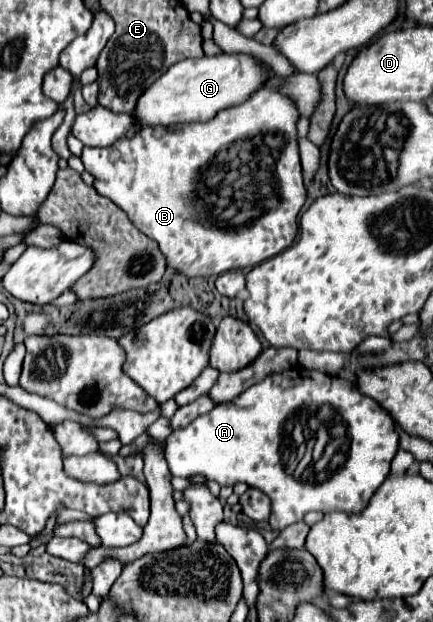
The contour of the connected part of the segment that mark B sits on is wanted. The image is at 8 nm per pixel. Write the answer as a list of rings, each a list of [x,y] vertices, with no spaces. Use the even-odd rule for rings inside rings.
[[[261,89],[261,91],[253,93],[245,103],[235,105],[235,107],[227,107],[205,123],[177,125],[177,127],[169,127],[169,129],[165,129],[165,127],[141,129],[133,137],[121,137],[119,141],[115,141],[109,147],[83,147],[81,161],[83,161],[85,169],[95,179],[95,183],[93,183],[95,191],[99,195],[107,197],[109,201],[113,201],[117,207],[121,207],[139,231],[143,231],[147,237],[151,237],[159,243],[159,249],[167,259],[167,269],[179,271],[187,277],[211,277],[211,275],[217,277],[217,275],[231,271],[231,269],[255,267],[257,263],[267,261],[269,257],[275,257],[277,253],[281,253],[293,245],[297,231],[299,231],[295,219],[305,203],[305,185],[303,185],[303,177],[301,177],[301,159],[299,159],[299,149],[297,149],[297,127],[295,127],[297,117],[299,117],[299,113],[297,113],[293,101],[289,101],[289,97],[285,97],[277,91],[271,91],[271,89]],[[231,149],[237,149],[239,157],[231,157],[229,155]],[[251,155],[255,157],[255,161],[245,159]]]

